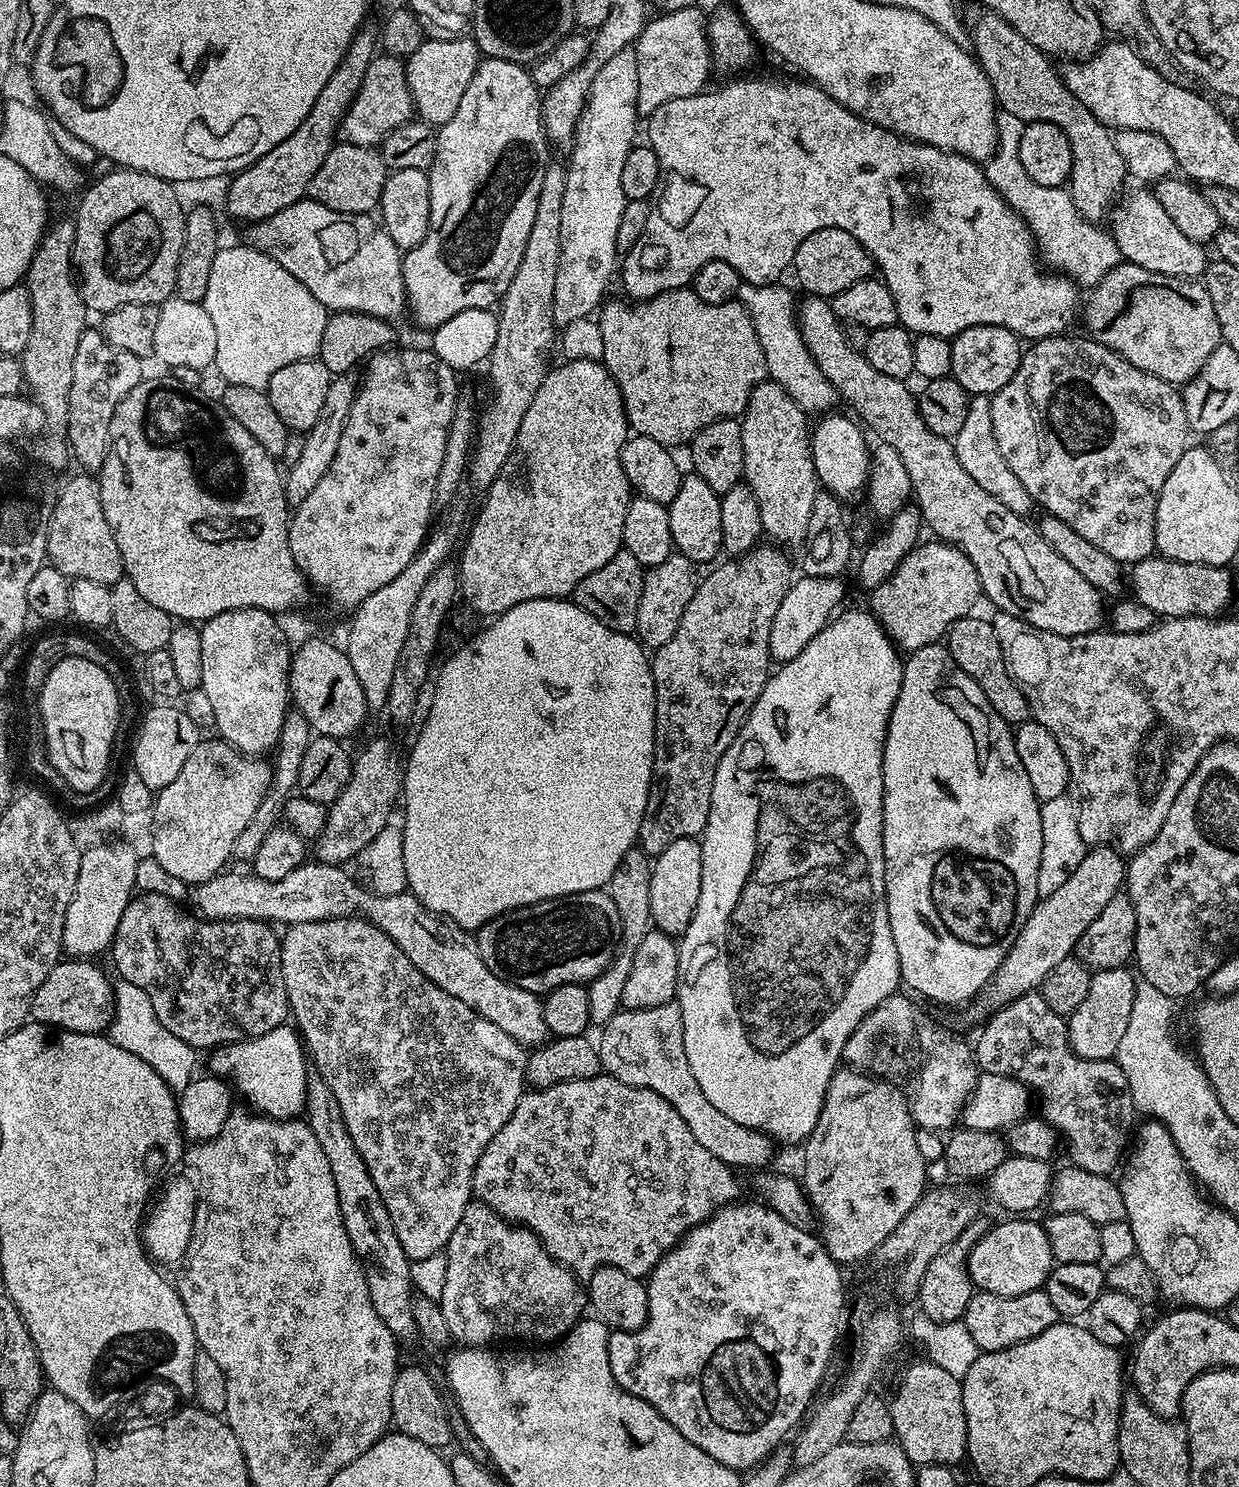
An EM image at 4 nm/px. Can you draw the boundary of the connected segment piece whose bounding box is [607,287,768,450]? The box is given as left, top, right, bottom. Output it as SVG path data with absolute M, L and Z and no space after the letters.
M691 287L675 288L668 293L672 295L670 304L674 306L674 324L678 326L672 348L674 354L662 362L652 362L650 372L636 370L632 360L612 360L607 370L622 394L629 429L637 436L654 438L654 442L676 450L679 444L687 445L703 428L710 426L710 422L743 416L752 391L765 383L768 367L762 346L758 346L758 334L754 334L754 322L743 304L736 300L724 304L702 302Z

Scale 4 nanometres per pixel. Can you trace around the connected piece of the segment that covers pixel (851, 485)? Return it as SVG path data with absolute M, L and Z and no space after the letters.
M824 414L811 429L812 457L816 467L816 479L837 500L849 502L855 496L865 495L870 484L872 458L870 444L864 441L865 429L851 415Z

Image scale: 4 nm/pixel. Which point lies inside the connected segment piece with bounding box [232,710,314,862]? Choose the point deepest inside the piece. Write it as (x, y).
(296, 735)

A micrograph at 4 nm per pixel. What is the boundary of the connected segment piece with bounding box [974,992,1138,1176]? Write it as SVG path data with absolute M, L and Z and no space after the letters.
M1028 992L1026 995L1023 995L1022 998L1014 998L1014 1002L1010 1002L1006 1006L995 1009L995 1011L987 1017L986 1023L988 1023L988 1025L981 1030L980 1037L978 1037L977 1040L974 1040L974 1055L979 1071L989 1072L990 1074L1002 1074L1006 1078L1014 1078L1018 1082L1022 1082L1026 1085L1026 1087L1038 1097L1038 1108L1040 1104L1040 1109L1038 1109L1039 1115L1048 1125L1050 1125L1050 1127L1056 1129L1057 1133L1059 1133L1063 1139L1064 1136L1068 1139L1068 1156L1072 1159L1069 1161L1071 1161L1075 1167L1086 1170L1090 1174L1112 1176L1113 1173L1121 1167L1122 1157L1125 1155L1126 1149L1129 1147L1130 1141L1133 1139L1134 1125L1138 1120L1138 1113L1134 1106L1134 1098L1130 1094L1130 1082L1126 1082L1126 1074L1122 1074L1122 1066L1118 1066L1115 1059L1087 1060L1078 1054L1074 1054L1074 1050L1068 1041L1067 1019L1058 1015L1054 1010L1050 1010L1050 1006L1046 1006L1046 998L1042 998L1038 992Z

